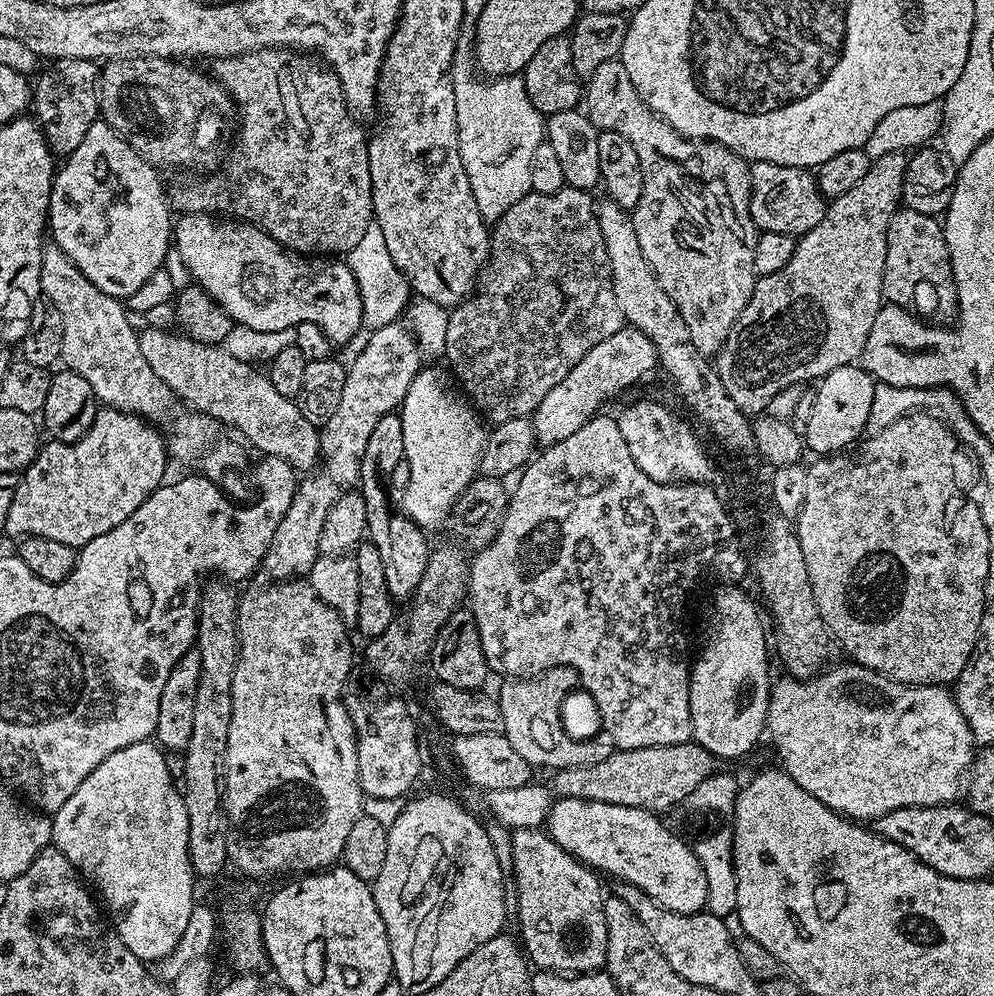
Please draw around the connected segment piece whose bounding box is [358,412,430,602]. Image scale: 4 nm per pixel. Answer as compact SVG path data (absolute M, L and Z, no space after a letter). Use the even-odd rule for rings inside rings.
M396 412L386 414L386 418L378 421L370 434L370 442L366 446L366 454L360 457L360 478L358 491L366 502L367 539L382 554L382 567L386 570L386 586L393 601L411 601L416 593L418 582L422 582L422 574L426 574L426 562L430 555L428 540L423 531L417 528L407 516L401 514L388 501L388 492L384 489L384 476L380 473L380 460L404 460L404 443L402 442L402 422Z

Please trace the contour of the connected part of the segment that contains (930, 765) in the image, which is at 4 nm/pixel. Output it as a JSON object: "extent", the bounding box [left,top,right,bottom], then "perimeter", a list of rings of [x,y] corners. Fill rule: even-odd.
{"extent":[766,662,974,822],"perimeter":[[[855,662],[847,663],[840,664],[837,668],[829,667],[813,676],[811,680],[783,678],[784,680],[778,681],[777,684],[775,681],[771,685],[768,694],[766,732],[767,735],[768,732],[772,735],[772,744],[776,747],[777,754],[780,755],[779,767],[787,772],[790,778],[794,778],[794,782],[798,782],[798,786],[802,786],[802,790],[806,790],[806,794],[814,794],[814,798],[818,798],[818,802],[830,806],[840,815],[849,817],[856,822],[872,822],[885,816],[890,810],[899,808],[937,808],[940,804],[957,803],[962,796],[962,785],[965,783],[966,773],[972,767],[974,741],[966,718],[962,718],[962,710],[958,710],[955,695],[944,686],[900,684],[897,680],[864,668]]]}

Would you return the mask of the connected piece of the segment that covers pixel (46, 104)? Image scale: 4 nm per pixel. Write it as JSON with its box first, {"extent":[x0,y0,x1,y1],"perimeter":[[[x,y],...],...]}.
{"extent":[34,58,100,158],"perimeter":[[[66,58],[51,61],[47,67],[35,77],[37,80],[34,116],[42,125],[44,137],[47,138],[53,153],[57,157],[66,158],[71,152],[78,150],[78,142],[86,138],[86,130],[90,130],[90,126],[97,123],[100,110],[98,64],[94,60]]]}

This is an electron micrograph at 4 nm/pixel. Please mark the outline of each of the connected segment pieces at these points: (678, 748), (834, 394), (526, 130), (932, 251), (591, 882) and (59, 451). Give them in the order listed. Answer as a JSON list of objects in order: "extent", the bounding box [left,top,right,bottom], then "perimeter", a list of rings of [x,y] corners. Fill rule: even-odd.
[{"extent":[550,742,721,814],"perimeter":[[[689,742],[670,746],[650,746],[638,750],[625,748],[614,750],[606,762],[594,766],[574,766],[562,768],[551,773],[550,788],[557,797],[569,800],[593,800],[610,802],[618,806],[645,808],[647,812],[664,814],[675,804],[683,805],[688,796],[708,776],[721,771],[721,757],[704,749],[703,744]]]},{"extent":[806,366,874,450],"perimeter":[[[860,366],[839,368],[831,376],[823,377],[822,383],[815,389],[816,409],[810,414],[810,422],[806,433],[806,444],[809,449],[836,450],[844,445],[853,445],[865,435],[866,422],[871,410],[874,381]]]},{"extent":[452,44,546,222],"perimeter":[[[457,44],[452,63],[454,106],[458,110],[458,150],[480,213],[485,221],[492,222],[532,191],[530,166],[534,162],[534,150],[545,143],[546,120],[530,102],[523,75],[481,78],[474,63],[473,49],[466,44]]]},{"extent":[882,207,957,326],"perimeter":[[[901,207],[888,217],[882,290],[883,299],[887,303],[911,310],[921,321],[931,322],[936,326],[948,326],[957,319],[956,283],[948,261],[944,226],[937,217],[906,207]]]},{"extent":[512,828,608,974],"perimeter":[[[518,828],[513,831],[512,857],[518,882],[518,910],[514,918],[520,922],[518,934],[527,959],[537,969],[557,974],[601,971],[608,962],[608,930],[604,909],[606,891],[600,885],[601,877],[583,861],[562,850],[562,846],[558,846],[558,842],[554,842],[547,831],[540,828]]]},{"extent":[3,406,170,550],"perimeter":[[[104,406],[97,411],[90,430],[86,430],[86,434],[82,434],[82,438],[78,438],[74,443],[64,444],[61,440],[49,439],[47,443],[41,447],[40,453],[34,458],[34,462],[29,468],[24,469],[22,475],[19,477],[16,489],[14,490],[14,498],[10,502],[10,512],[6,514],[6,524],[3,531],[12,536],[16,536],[15,538],[45,536],[54,542],[66,542],[66,546],[79,550],[83,548],[86,542],[98,538],[98,534],[106,534],[110,530],[114,530],[114,526],[126,522],[126,518],[130,518],[130,514],[134,514],[134,510],[138,510],[138,506],[142,506],[144,499],[146,499],[152,491],[160,487],[162,481],[165,479],[164,467],[167,466],[168,462],[170,463],[170,455],[169,449],[166,447],[165,437],[163,440],[163,438],[160,437],[160,433],[162,432],[159,427],[153,426],[141,416]]]}]

